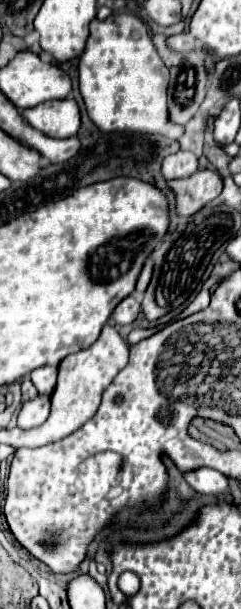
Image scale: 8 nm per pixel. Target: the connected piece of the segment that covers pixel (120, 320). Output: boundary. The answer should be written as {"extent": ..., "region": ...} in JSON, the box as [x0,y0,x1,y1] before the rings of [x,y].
{"extent":[113,295,141,325],"region":[[[129,295],[129,297],[125,297],[125,299],[113,309],[113,319],[115,319],[117,325],[131,325],[131,323],[137,319],[139,311],[141,311],[139,301]]]}

